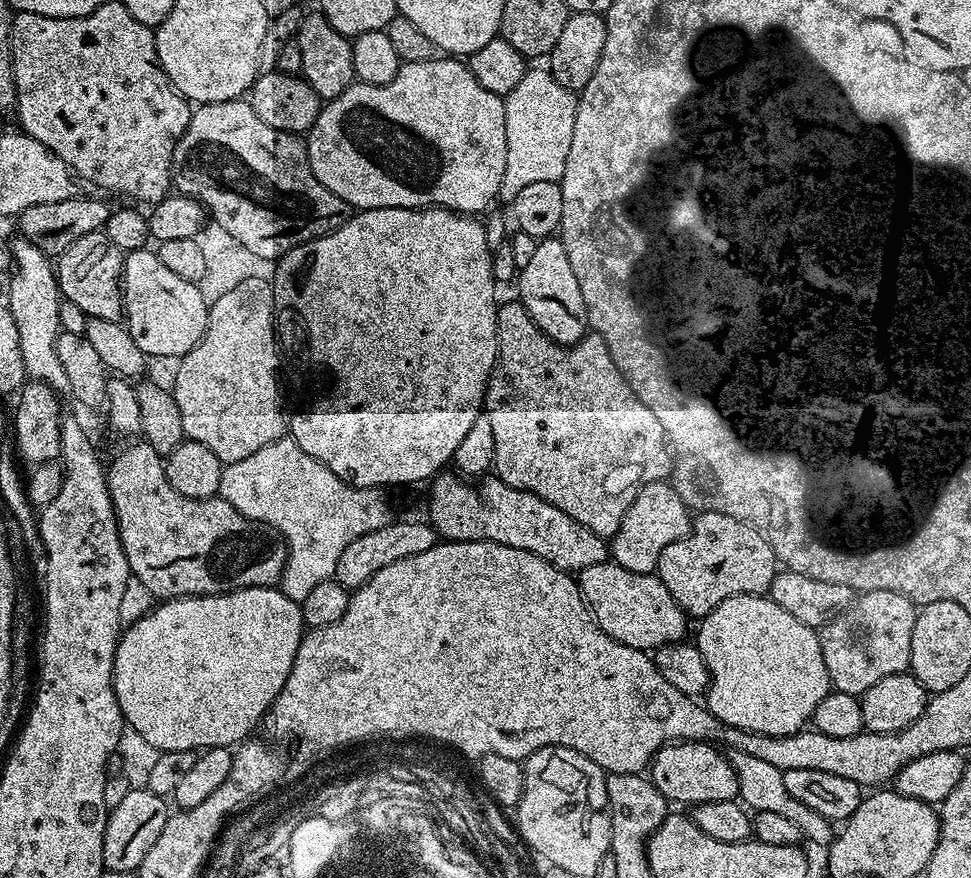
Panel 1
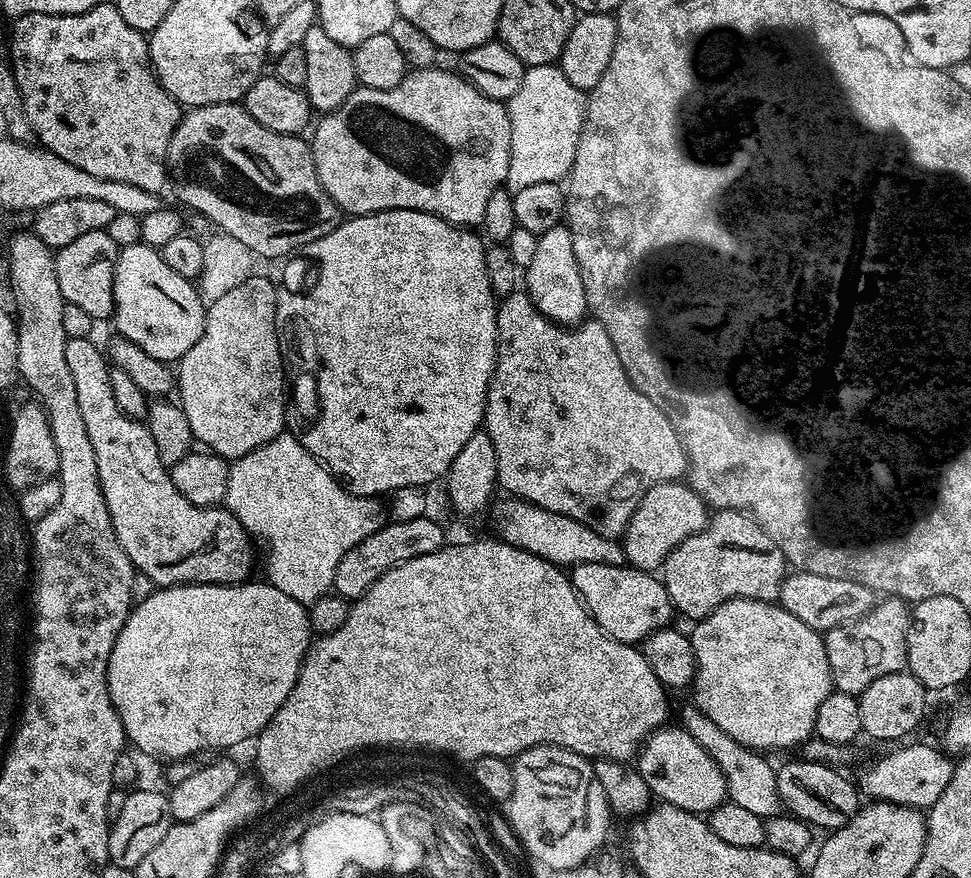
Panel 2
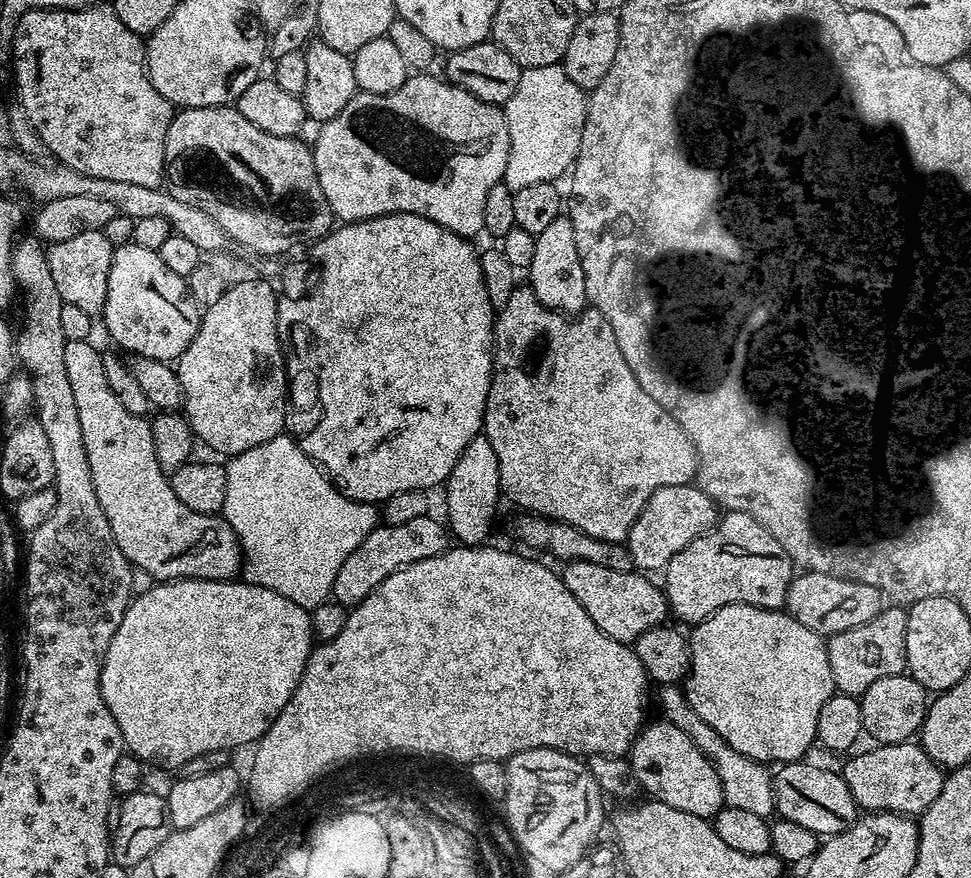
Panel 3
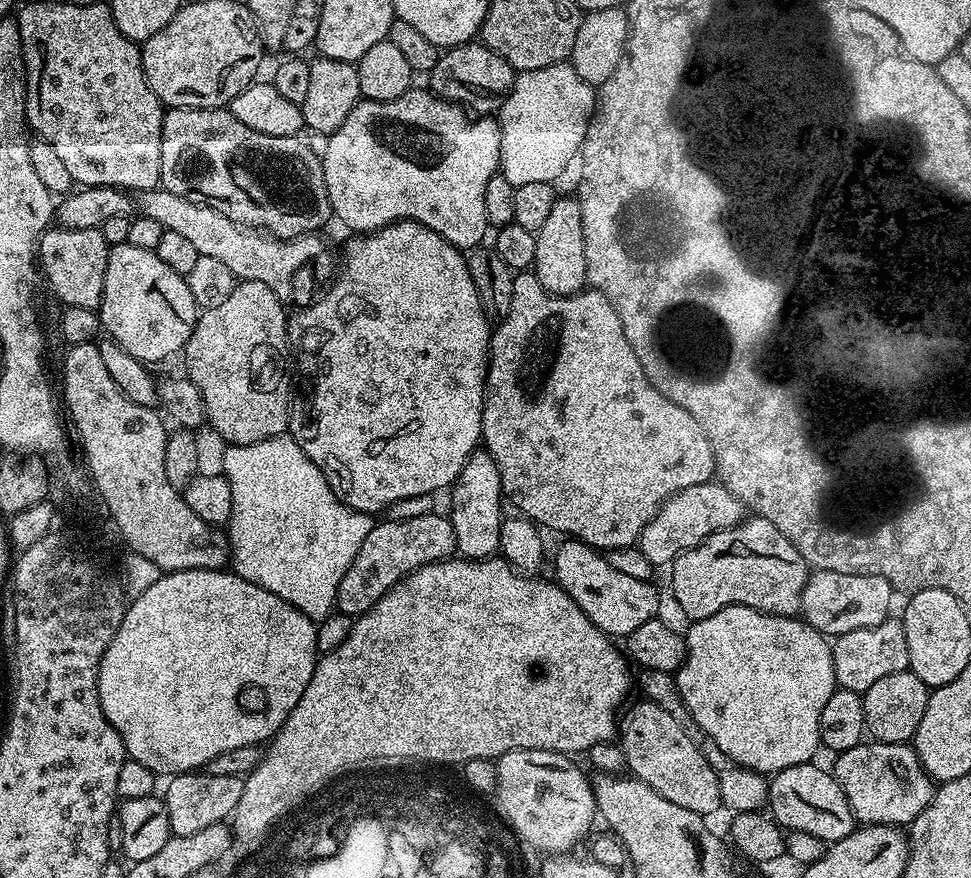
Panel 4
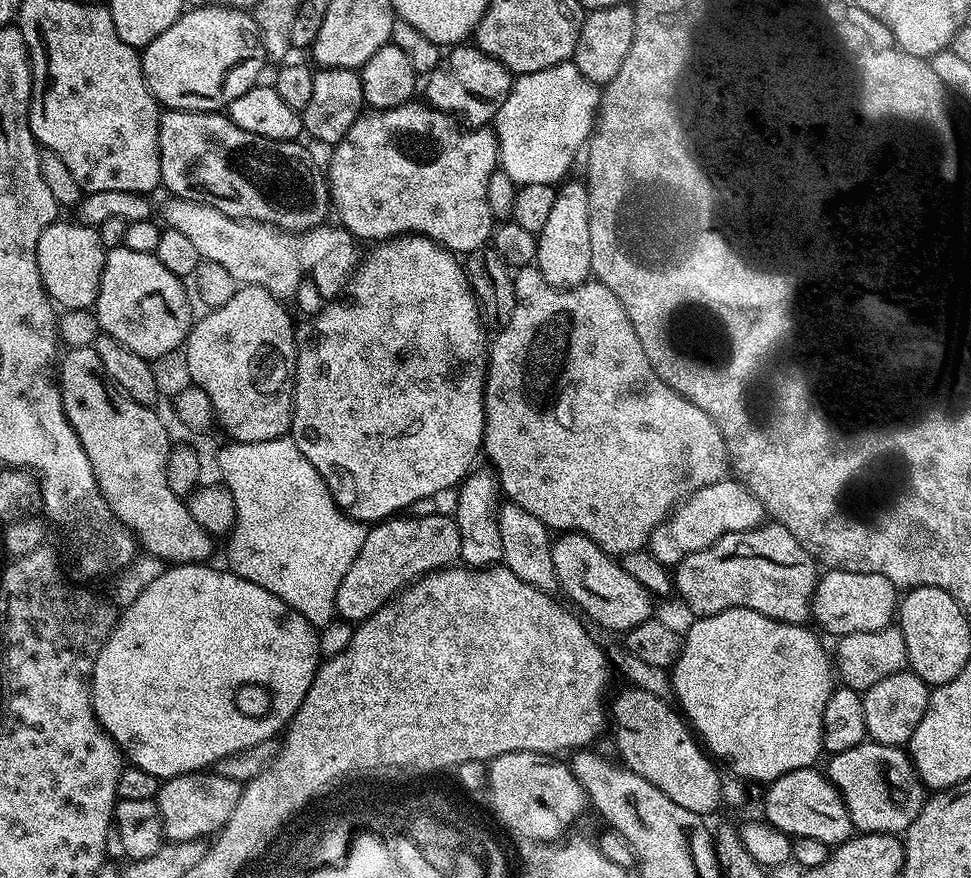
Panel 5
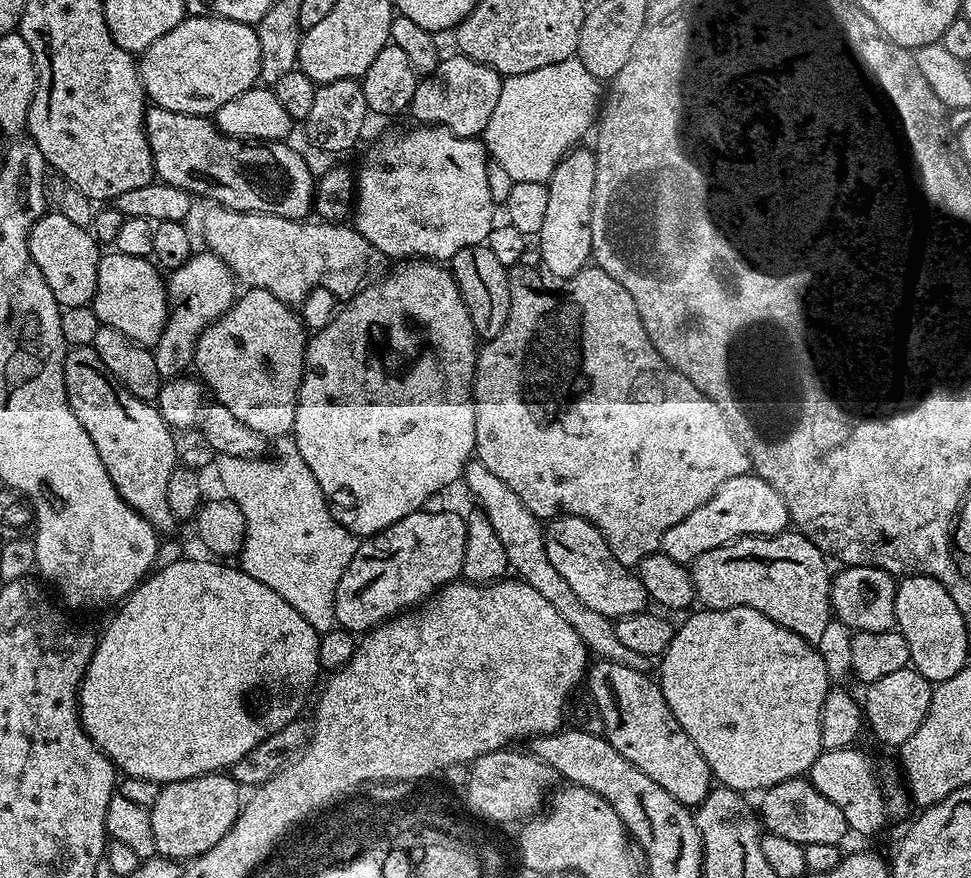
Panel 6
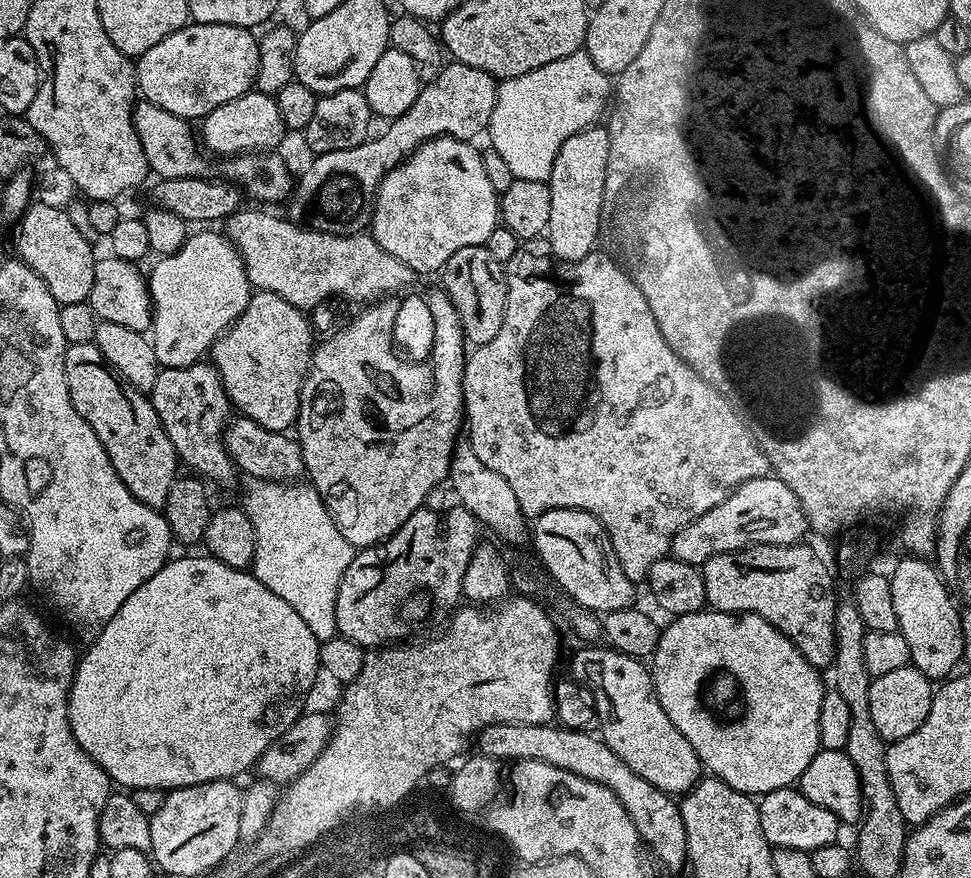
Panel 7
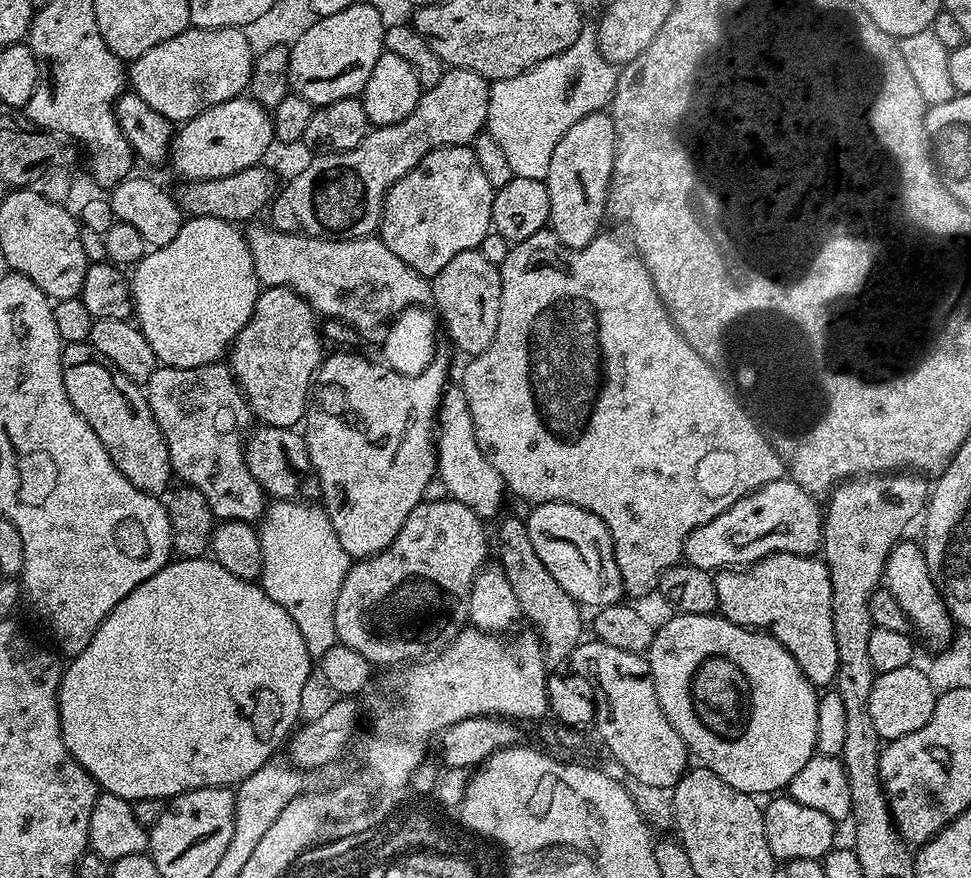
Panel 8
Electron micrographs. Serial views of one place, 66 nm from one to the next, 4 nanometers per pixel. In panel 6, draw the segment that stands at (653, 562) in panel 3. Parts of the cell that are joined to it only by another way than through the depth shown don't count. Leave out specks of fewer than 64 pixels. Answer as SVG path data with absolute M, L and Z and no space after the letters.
M745 474L730 478L708 499L698 510L686 514L682 522L674 522L666 534L662 534L660 551L664 552L674 562L688 566L698 559L706 550L714 550L731 540L738 540L741 536L777 536L789 527L790 521L786 502L772 484L755 474Z

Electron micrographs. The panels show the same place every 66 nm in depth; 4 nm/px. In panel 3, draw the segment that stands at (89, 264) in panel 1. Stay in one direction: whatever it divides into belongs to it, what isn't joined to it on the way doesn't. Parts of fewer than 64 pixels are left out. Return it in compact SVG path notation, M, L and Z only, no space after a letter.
M87 232L66 238L66 242L58 242L47 249L50 275L54 277L54 286L58 286L58 294L66 304L79 306L94 318L103 313L110 282L113 247L103 232Z

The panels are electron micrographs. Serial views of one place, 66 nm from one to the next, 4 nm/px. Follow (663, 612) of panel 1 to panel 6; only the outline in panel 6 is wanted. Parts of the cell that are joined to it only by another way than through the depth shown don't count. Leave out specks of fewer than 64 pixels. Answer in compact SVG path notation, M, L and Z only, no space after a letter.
M558 516L547 521L544 529L546 542L546 558L554 565L554 570L566 578L570 590L590 610L598 610L598 614L607 616L615 622L623 616L632 616L635 612L645 611L650 601L642 586L639 575L629 570L614 558L614 554L606 546L606 538L590 522L577 516Z

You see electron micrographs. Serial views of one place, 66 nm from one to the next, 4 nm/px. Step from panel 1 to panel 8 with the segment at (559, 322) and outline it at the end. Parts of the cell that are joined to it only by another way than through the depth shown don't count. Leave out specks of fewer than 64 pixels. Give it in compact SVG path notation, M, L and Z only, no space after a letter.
M607 111L586 114L586 118L574 122L574 126L562 134L562 142L554 146L546 181L550 194L548 224L553 234L568 248L586 246L601 231L615 157L616 131Z

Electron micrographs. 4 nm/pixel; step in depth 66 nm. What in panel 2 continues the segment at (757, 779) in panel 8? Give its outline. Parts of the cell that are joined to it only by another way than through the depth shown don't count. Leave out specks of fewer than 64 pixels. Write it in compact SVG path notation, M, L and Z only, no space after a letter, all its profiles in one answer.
M731 600L693 628L696 629L690 632L690 639L696 655L694 703L710 722L726 730L734 742L753 750L800 746L815 733L818 706L834 690L821 633L806 626L806 622L798 622L779 603L767 600Z

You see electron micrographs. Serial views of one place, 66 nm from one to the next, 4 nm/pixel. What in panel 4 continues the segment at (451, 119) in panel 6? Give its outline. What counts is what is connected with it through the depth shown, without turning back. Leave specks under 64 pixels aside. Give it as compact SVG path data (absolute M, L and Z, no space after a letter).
M469 42L449 48L441 55L430 74L430 88L443 100L450 100L473 113L492 114L512 93L517 75L516 69L510 66L510 62L506 62L506 58L502 58L482 42Z

